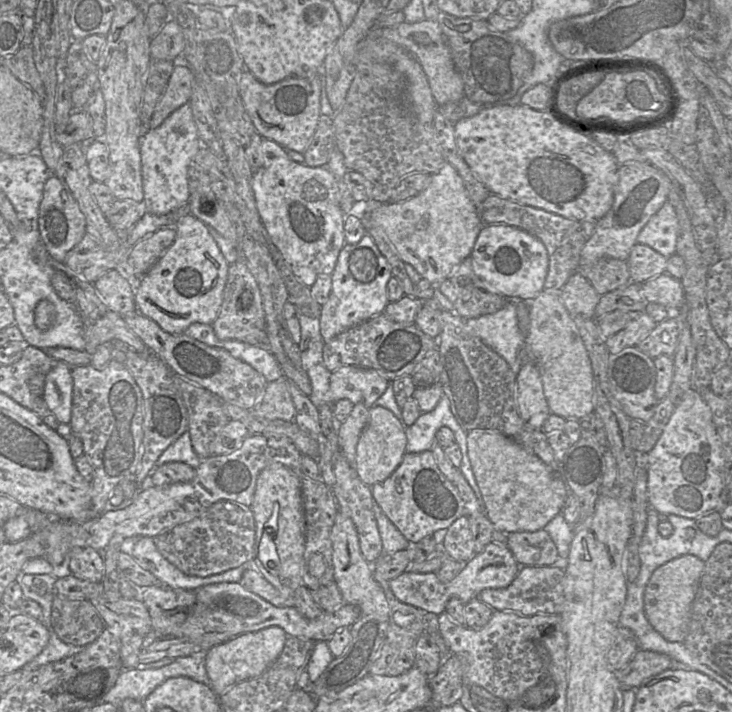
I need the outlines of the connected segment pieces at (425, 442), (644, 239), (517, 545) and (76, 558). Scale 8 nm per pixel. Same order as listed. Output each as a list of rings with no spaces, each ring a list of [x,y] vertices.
[[[443,394],[436,408],[427,413],[421,413],[414,424],[406,427],[406,453],[419,453],[432,450],[435,433],[441,427],[448,427],[454,434],[454,443],[460,448],[462,459],[458,470],[462,473],[472,488],[484,514],[484,504],[476,483],[467,452],[467,432],[461,428],[450,409],[449,398]]]
[[[669,201],[649,219],[637,237],[637,243],[644,244],[666,258],[676,253],[678,218]]]
[[[544,529],[506,534],[506,546],[520,566],[552,566],[558,560],[557,548]]]
[[[90,547],[75,548],[68,555],[66,567],[77,578],[90,582],[101,582],[103,586],[105,564],[101,551]]]

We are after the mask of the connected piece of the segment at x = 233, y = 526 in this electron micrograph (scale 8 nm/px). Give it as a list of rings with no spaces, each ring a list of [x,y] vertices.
[[[219,501],[200,516],[154,537],[161,555],[181,572],[207,577],[237,568],[253,559],[256,526],[250,506]]]

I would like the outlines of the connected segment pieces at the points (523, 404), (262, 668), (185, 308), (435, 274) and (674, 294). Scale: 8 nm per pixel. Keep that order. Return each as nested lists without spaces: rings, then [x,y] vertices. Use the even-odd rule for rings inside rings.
[[[532,363],[521,366],[516,375],[517,406],[521,418],[532,428],[541,430],[551,413],[538,368]]]
[[[270,626],[256,632],[240,634],[219,643],[203,653],[210,685],[220,696],[234,684],[263,674],[278,658],[289,636],[278,626]]]
[[[192,213],[179,217],[176,237],[153,267],[135,285],[136,310],[170,334],[183,334],[193,323],[212,324],[223,300],[229,263],[208,226]]]
[[[445,164],[437,173],[431,175],[428,186],[418,195],[404,202],[379,202],[374,199],[366,202],[367,216],[362,222],[371,221],[379,226],[394,245],[401,259],[410,264],[415,271],[432,285],[444,281],[454,269],[469,258],[478,234],[484,225],[479,212],[468,196],[464,181],[455,168]]]
[[[669,274],[658,275],[642,284],[642,292],[649,303],[664,305],[669,317],[677,317],[685,302],[681,282]]]

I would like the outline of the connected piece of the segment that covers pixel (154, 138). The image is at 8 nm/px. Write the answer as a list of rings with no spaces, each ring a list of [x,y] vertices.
[[[190,103],[173,111],[155,129],[141,139],[141,164],[146,212],[165,215],[187,207],[189,202],[188,169],[199,148],[200,136]]]

